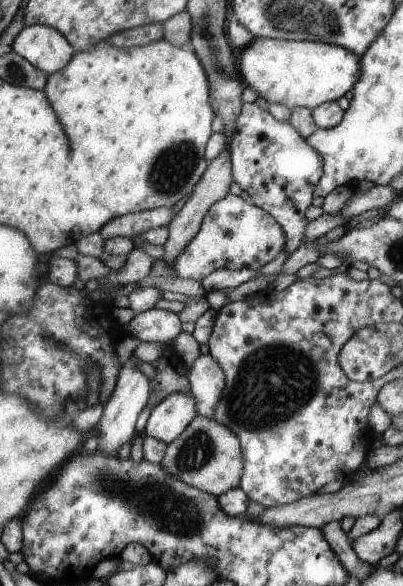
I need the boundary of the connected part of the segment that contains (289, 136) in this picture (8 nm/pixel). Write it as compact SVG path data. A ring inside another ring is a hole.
M243 103L234 122L229 142L231 176L245 190L253 205L270 214L283 229L287 256L301 244L306 229L305 210L314 199L312 192L322 173L322 162L305 139L287 122L279 122L256 103Z

